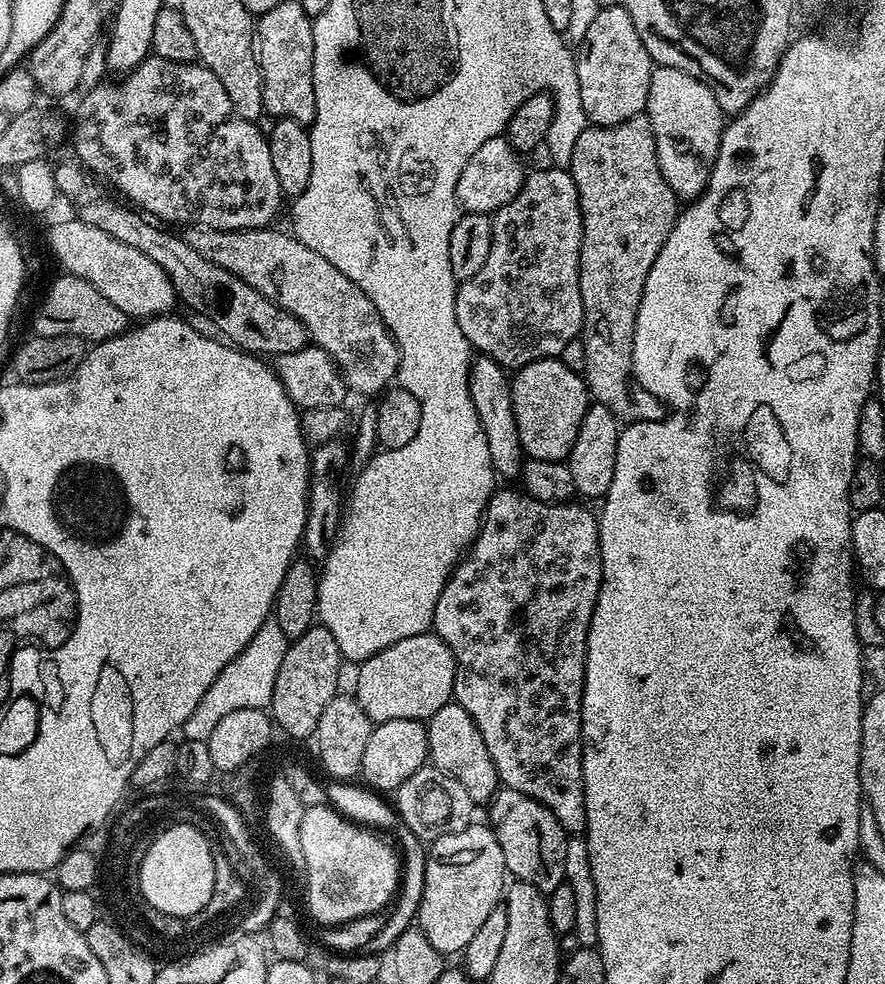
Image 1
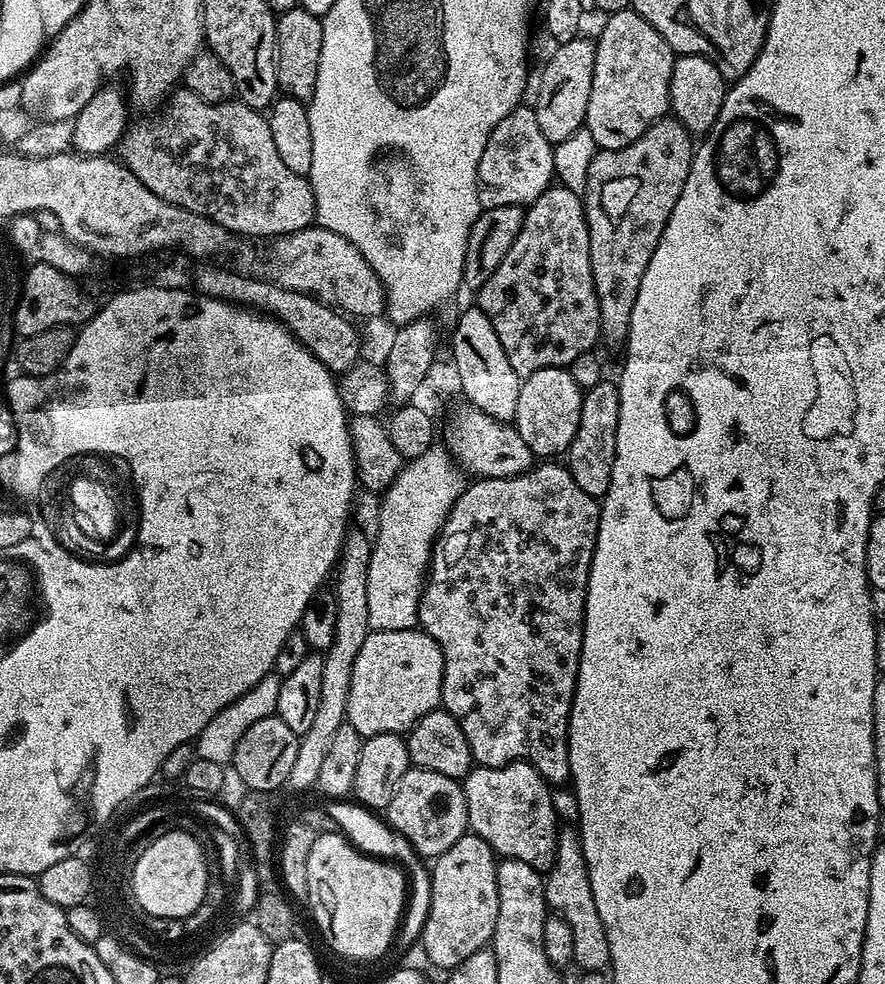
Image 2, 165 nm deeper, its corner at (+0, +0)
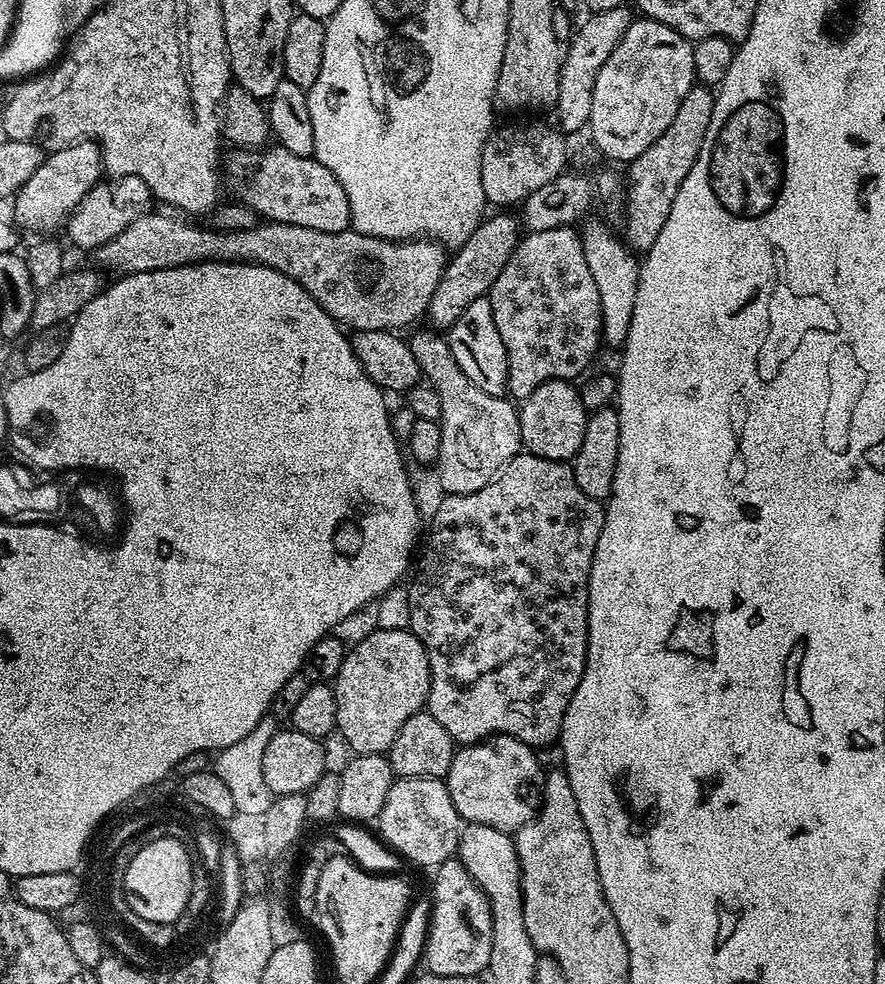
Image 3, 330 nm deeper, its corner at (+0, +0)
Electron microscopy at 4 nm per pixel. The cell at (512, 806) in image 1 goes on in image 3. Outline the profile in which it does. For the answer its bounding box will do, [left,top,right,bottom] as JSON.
[446,735,542,834]

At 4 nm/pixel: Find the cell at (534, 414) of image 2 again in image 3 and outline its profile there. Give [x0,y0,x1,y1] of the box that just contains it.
[519,380,590,461]

